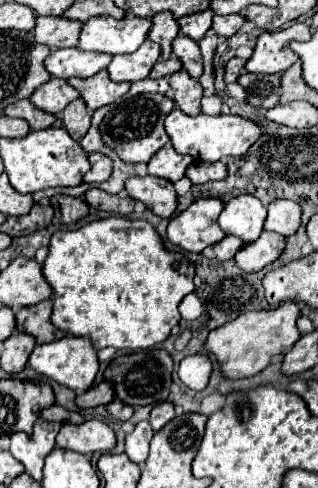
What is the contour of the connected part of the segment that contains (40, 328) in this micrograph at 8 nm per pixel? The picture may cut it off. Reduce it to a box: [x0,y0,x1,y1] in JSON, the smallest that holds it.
[16,298,66,344]

